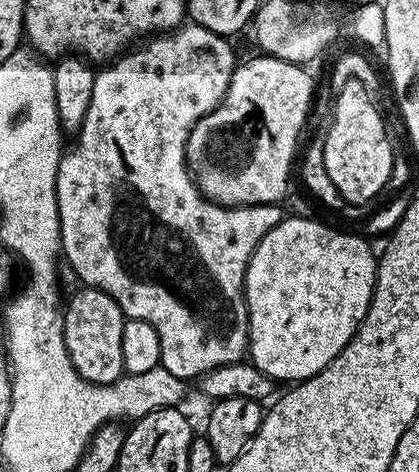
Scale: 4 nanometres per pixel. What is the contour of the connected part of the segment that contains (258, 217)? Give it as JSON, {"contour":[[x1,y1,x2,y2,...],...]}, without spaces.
{"contour":[[183,25,170,33,160,33,148,38,142,44,143,51,128,50,114,61,108,62,96,74,93,81,93,98,89,100,85,121,74,136,75,144,72,145,71,152,68,155,66,152,59,160,55,196,59,210,61,255,75,270,80,284,96,287,98,291,113,297,126,318,149,321,157,330,158,340,161,341,159,362,162,367,181,380,195,381,206,371,244,358,245,344,248,341,248,309,247,299,244,297,247,266,265,233,269,233,285,218,285,211,282,211,282,206,273,203,256,203,249,207,223,207,220,203,214,203,213,200,204,199,200,195,199,187,191,177,191,168,187,166,187,142,200,117,209,114,225,97,231,74,237,66,237,58,235,59,235,51,227,44,230,42,224,36,198,25,187,26]]}

